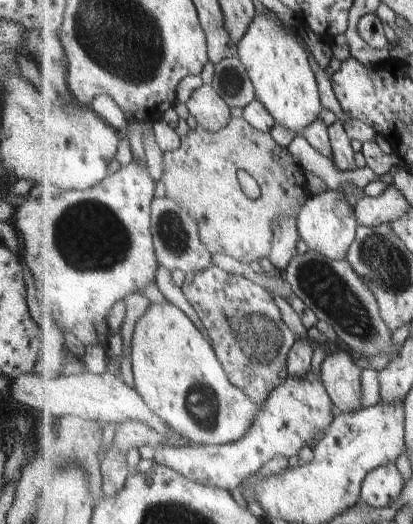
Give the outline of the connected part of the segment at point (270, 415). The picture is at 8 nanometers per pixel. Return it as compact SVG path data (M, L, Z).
M309 371L303 376L286 378L262 403L259 417L252 422L252 429L239 441L228 445L173 445L164 443L154 452L155 462L168 466L194 481L216 486L225 490L235 490L277 456L297 456L311 440L322 441L327 434L335 414L329 391L325 388L321 374Z

